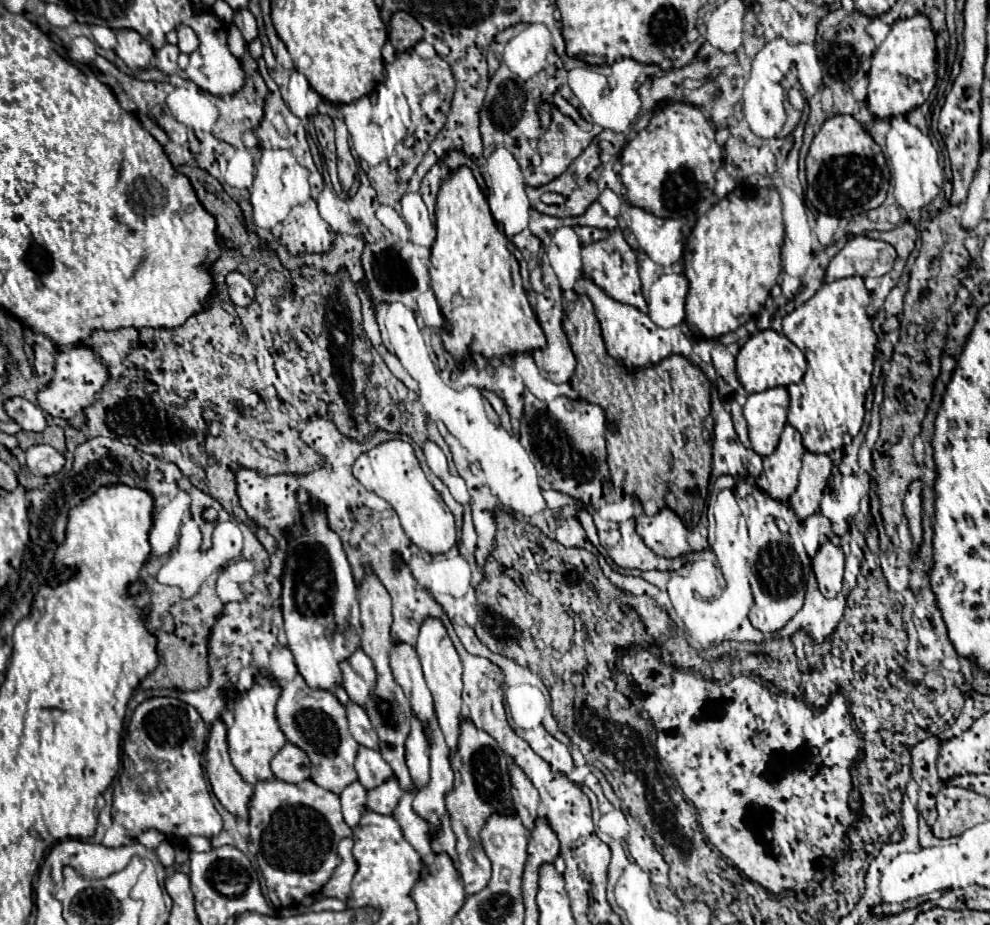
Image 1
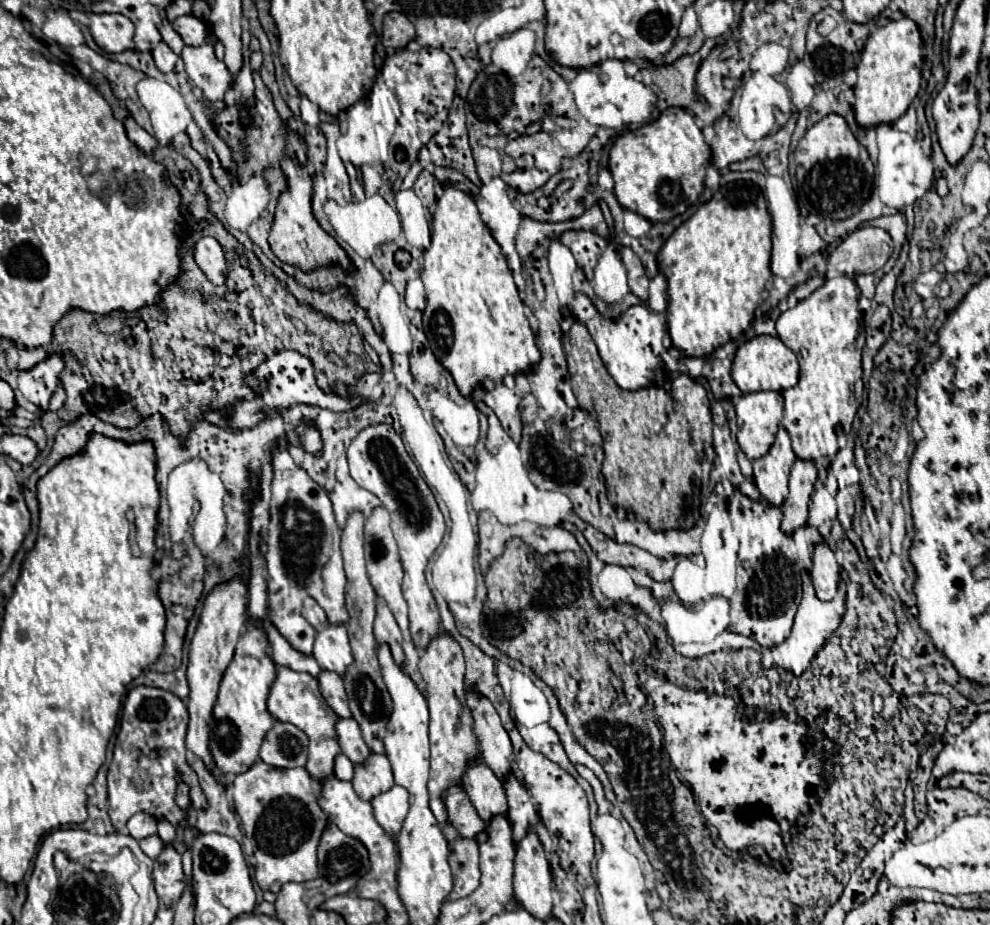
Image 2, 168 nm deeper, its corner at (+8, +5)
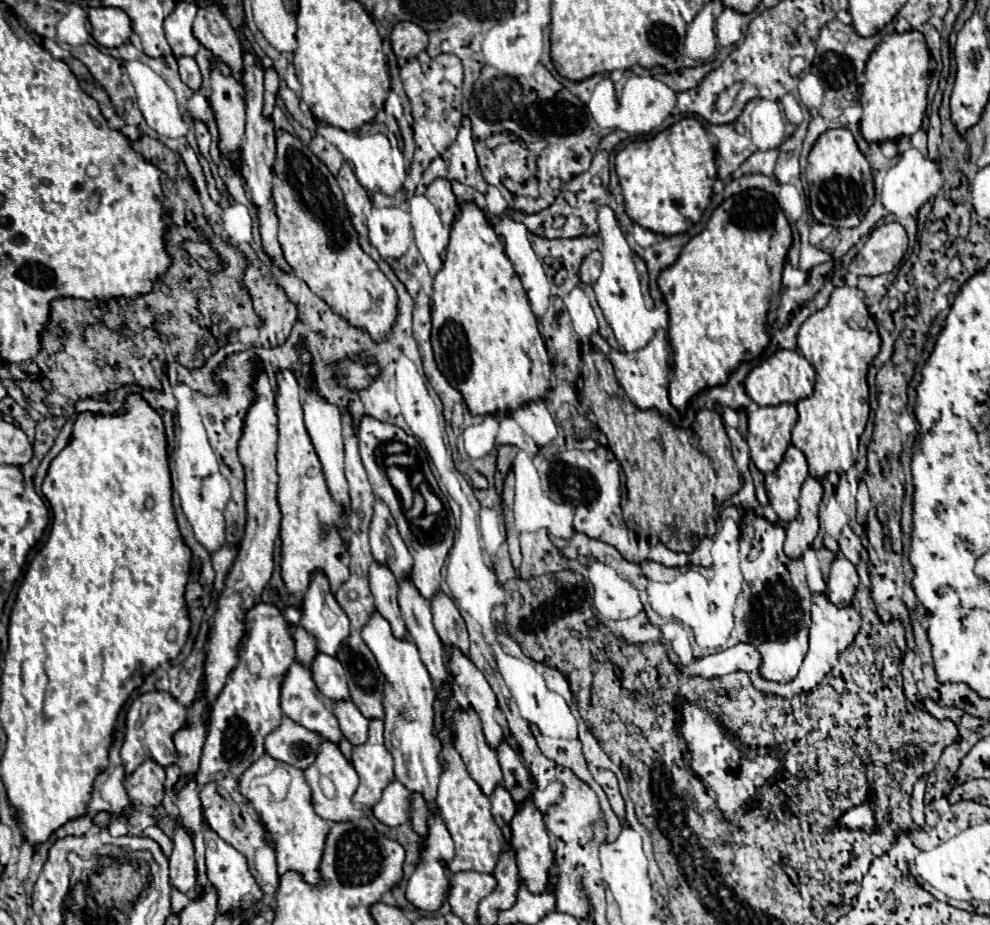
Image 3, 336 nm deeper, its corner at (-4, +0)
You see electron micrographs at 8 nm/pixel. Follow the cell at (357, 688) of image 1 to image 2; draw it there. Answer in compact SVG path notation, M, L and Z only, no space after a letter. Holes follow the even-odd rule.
M307 598L303 604L303 616L317 630L313 658L317 660L321 670L329 670L343 676L347 668L355 662L345 626L329 624L325 612L311 598Z

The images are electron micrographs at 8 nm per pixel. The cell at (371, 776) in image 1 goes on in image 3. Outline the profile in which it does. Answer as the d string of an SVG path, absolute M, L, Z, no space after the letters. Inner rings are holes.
M335 701L333 703L333 715L341 723L339 727L341 727L343 735L353 745L361 745L363 741L367 741L369 721L359 713L355 703L351 703L351 701Z

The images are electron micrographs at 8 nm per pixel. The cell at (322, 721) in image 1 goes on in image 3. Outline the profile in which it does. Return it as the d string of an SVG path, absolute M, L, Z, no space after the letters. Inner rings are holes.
M297 661L287 669L281 685L281 709L295 723L301 723L309 731L315 731L329 741L339 743L343 737L329 705L325 705L317 695L309 669Z

